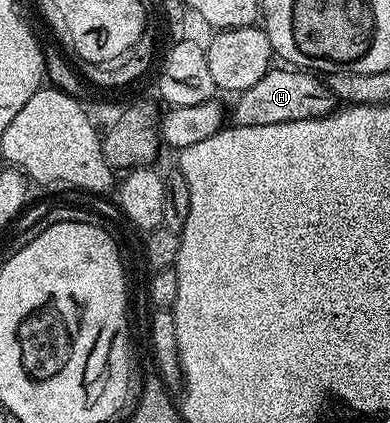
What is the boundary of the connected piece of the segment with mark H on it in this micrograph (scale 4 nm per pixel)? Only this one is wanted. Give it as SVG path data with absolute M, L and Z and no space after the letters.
M289 66L270 68L259 82L255 82L255 86L251 86L251 90L236 93L234 100L237 101L233 104L233 112L231 108L231 120L236 126L275 126L279 122L327 116L335 108L334 94L320 75Z

